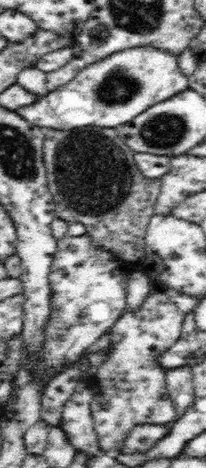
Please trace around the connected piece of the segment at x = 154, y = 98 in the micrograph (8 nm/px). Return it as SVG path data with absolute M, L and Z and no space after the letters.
M152 45L123 49L82 69L73 81L49 92L32 105L17 109L28 123L53 130L73 130L81 126L114 128L130 123L155 103L185 91L188 77L181 73L177 53L169 53Z

